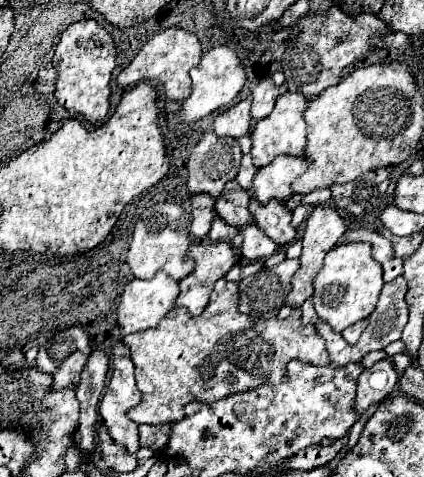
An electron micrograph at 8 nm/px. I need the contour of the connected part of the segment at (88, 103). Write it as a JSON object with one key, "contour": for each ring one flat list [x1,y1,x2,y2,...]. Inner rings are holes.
{"contour":[[79,20,71,24,61,34,61,40,53,56,53,66,59,72,55,84,57,102,71,112,83,114,83,118,91,124,101,122,109,110,109,98,111,98,109,82,111,82,111,72,117,66,115,58,117,58,115,42,103,26,99,26,95,20]]}

